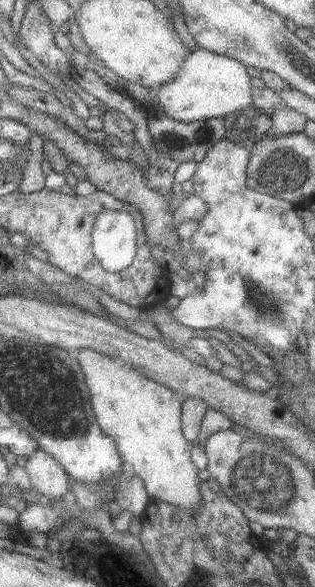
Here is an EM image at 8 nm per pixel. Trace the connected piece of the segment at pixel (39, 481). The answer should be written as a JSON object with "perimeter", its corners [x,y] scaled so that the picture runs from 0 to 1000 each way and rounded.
{"perimeter":[[[133,761],[92,779],[86,804],[102,826],[162,848],[200,848],[225,831],[232,814],[159,772]]]}

